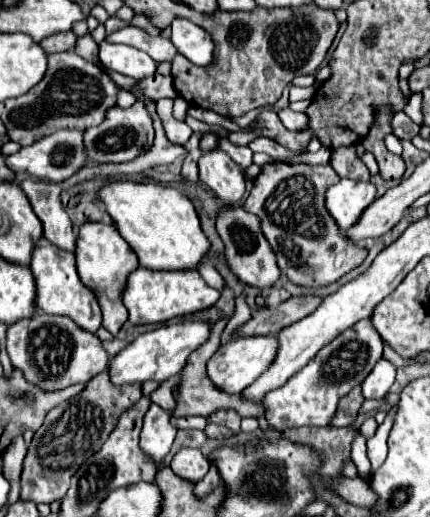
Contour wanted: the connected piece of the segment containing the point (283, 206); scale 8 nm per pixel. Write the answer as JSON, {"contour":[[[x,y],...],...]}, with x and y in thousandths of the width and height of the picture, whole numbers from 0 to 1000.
{"contour":[[[621,315],[607,323],[602,342],[588,350],[588,366],[570,389],[570,404],[607,420],[607,443],[626,462],[649,520],[695,551],[747,555],[784,544],[793,532],[830,516],[853,485],[826,478],[793,458],[765,412],[756,412],[756,366],[788,350],[774,323],[742,323],[714,315]]]}

